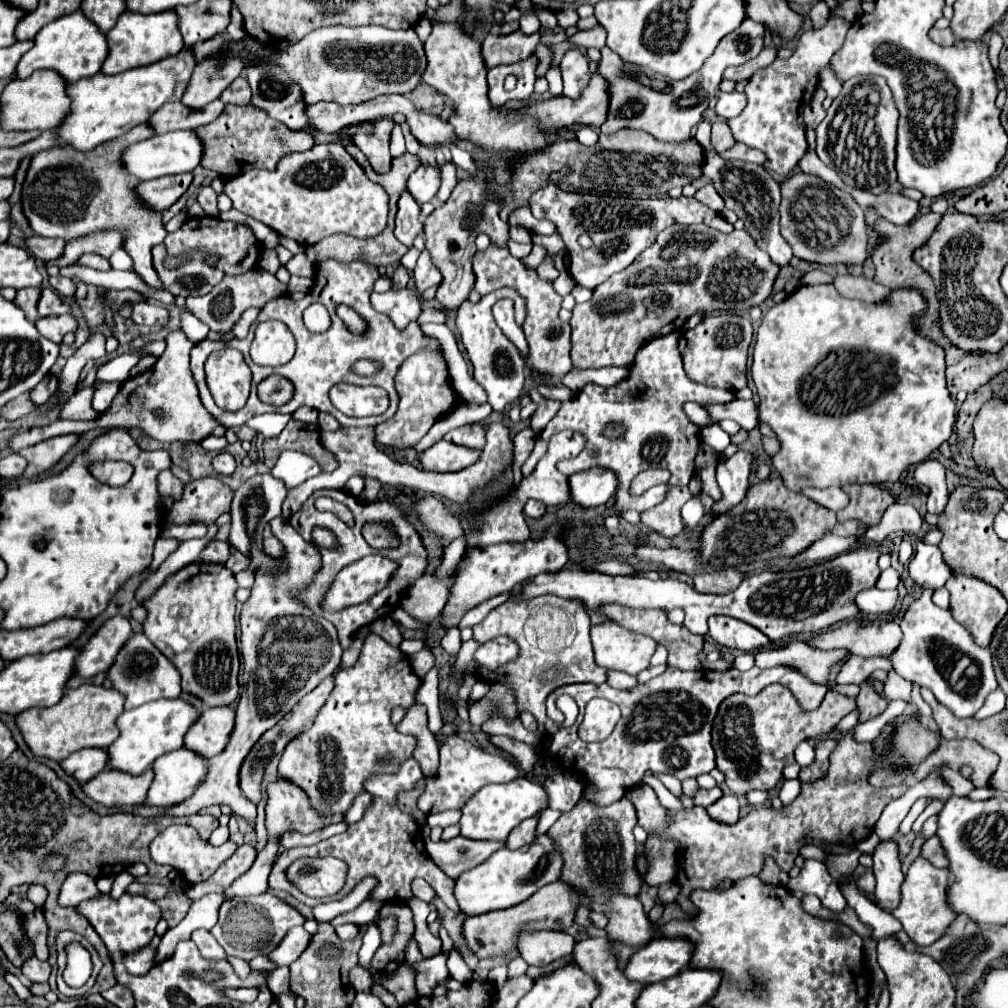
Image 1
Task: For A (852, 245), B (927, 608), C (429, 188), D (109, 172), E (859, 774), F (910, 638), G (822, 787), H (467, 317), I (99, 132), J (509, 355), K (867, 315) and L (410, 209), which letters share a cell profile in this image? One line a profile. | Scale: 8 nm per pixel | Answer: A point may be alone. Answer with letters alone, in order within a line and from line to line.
A
B F
C
D
E G
H J
I
K
L

